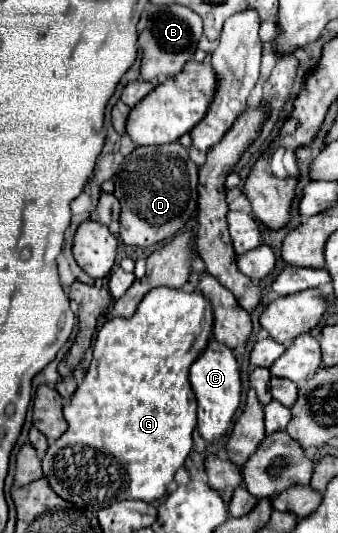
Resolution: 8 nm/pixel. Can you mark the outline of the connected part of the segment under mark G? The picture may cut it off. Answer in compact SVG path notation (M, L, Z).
M160 287L152 289L142 299L130 319L114 317L104 323L96 337L90 367L62 409L68 431L50 443L42 459L44 477L58 497L80 509L100 511L104 505L126 499L154 503L166 493L174 473L184 465L184 459L192 451L196 397L188 383L188 369L208 343L212 319L212 307L202 293Z

